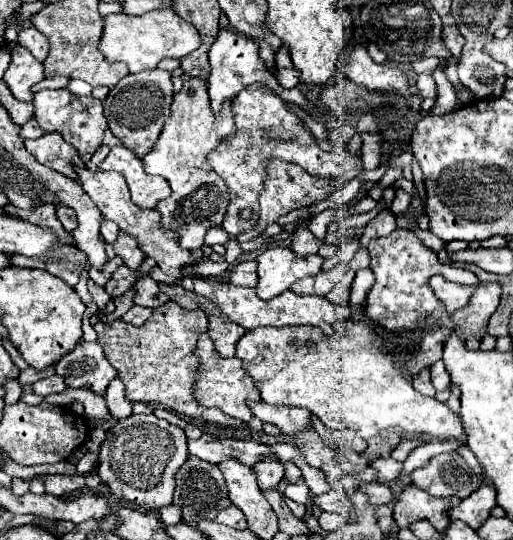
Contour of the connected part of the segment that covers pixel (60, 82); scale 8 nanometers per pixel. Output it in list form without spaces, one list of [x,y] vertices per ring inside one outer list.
[[[58,76],[58,78],[44,78],[44,80],[40,80],[38,84],[34,84],[31,90],[33,94],[40,92],[40,90],[44,90],[44,88],[66,88],[68,86],[68,78],[62,78],[62,76]]]

